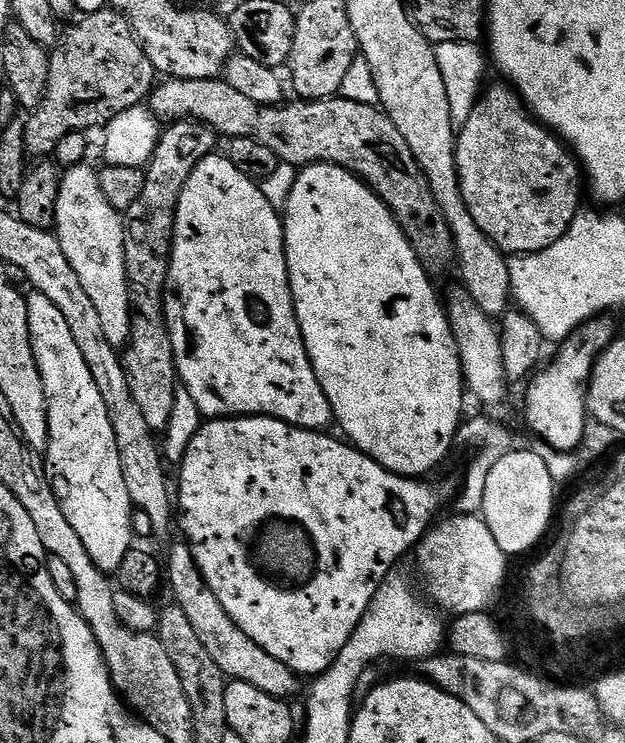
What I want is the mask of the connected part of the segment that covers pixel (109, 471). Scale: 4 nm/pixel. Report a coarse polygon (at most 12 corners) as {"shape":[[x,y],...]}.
{"shape":[[26,296],[43,457],[86,554],[114,574],[134,509],[106,402],[62,310]]}

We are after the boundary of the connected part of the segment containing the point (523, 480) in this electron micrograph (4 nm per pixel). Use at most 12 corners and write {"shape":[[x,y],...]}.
{"shape":[[530,450],[490,470],[482,517],[514,558],[544,536],[557,485]]}

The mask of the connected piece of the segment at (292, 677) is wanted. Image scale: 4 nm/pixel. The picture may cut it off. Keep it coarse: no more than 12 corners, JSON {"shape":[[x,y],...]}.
{"shape":[[187,543],[166,584],[229,681],[288,700],[301,681],[222,610]]}

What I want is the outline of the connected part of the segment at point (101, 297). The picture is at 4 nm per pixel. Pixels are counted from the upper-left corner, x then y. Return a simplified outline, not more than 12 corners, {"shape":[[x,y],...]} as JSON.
{"shape":[[85,162],[54,235],[117,350],[132,339],[124,220]]}

